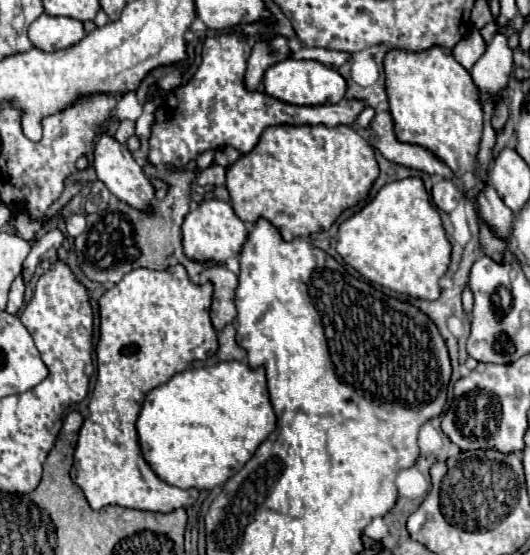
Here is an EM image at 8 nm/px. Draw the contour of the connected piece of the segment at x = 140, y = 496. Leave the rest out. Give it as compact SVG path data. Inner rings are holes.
M182 264L170 266L166 270L148 270L138 268L128 272L118 284L102 294L98 300L100 314L100 340L96 344L96 362L98 362L98 378L88 404L90 416L84 420L78 444L74 450L74 466L70 470L70 478L84 492L88 504L94 510L100 510L108 504L148 510L148 512L172 512L184 508L192 502L188 490L174 488L162 482L146 464L140 454L138 436L136 436L136 418L140 414L144 396L150 388L156 388L168 382L174 374L184 372L194 360L208 360L218 350L216 332L210 322L210 300L212 300L212 284L198 286L190 282Z

